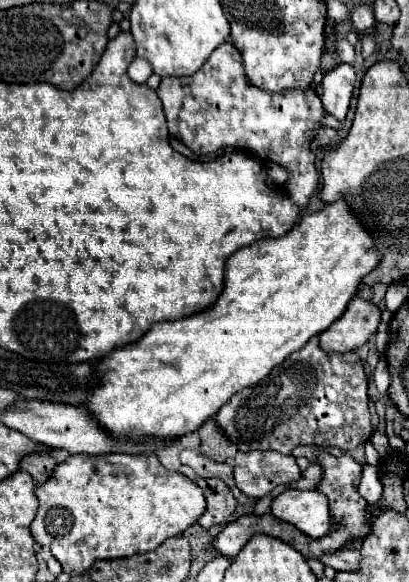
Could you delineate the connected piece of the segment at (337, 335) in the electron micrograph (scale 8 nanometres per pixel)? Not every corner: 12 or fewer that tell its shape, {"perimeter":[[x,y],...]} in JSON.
{"perimeter":[[354,297],[322,335],[320,349],[348,353],[380,325],[380,309]]}

